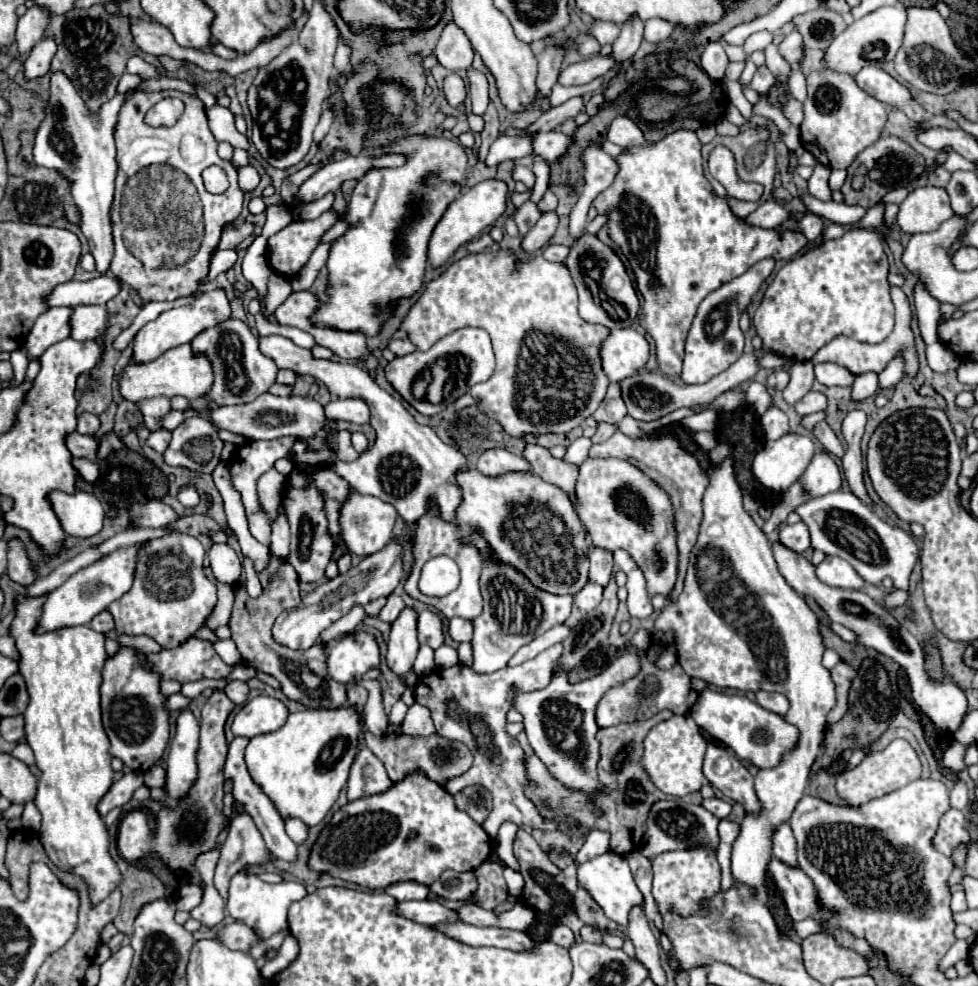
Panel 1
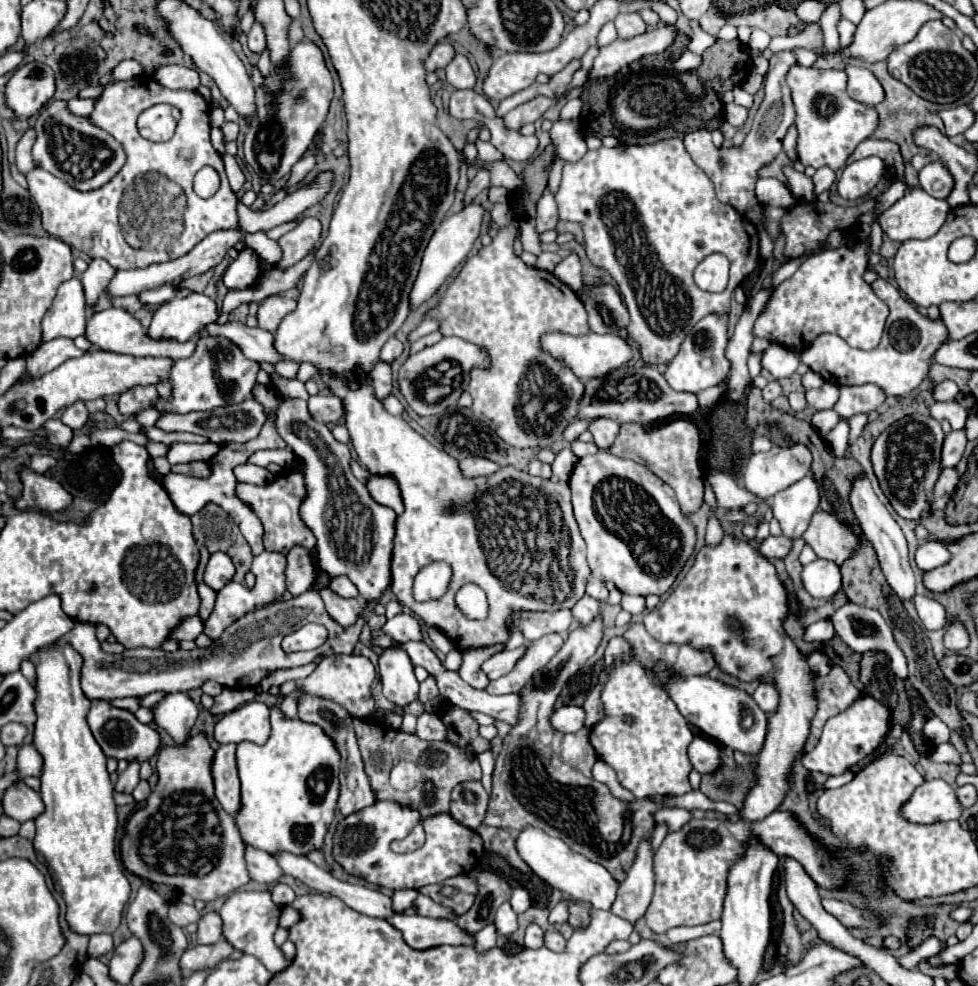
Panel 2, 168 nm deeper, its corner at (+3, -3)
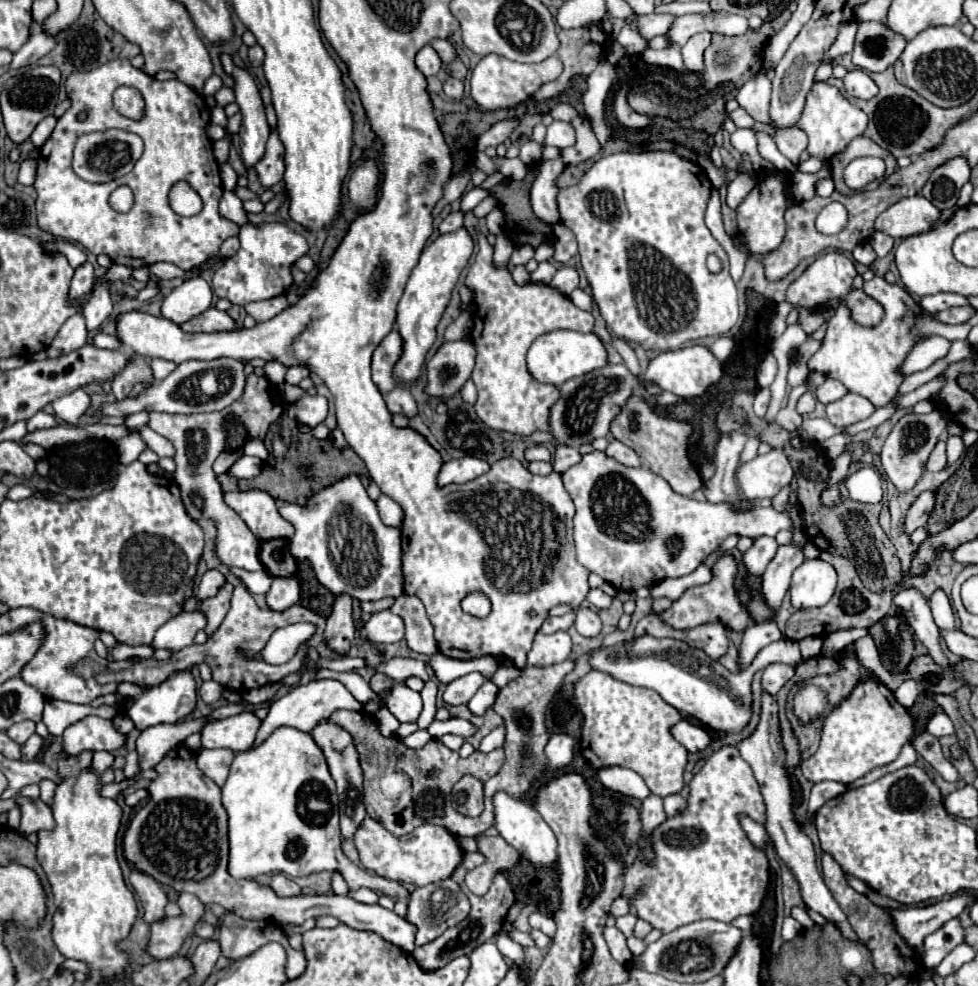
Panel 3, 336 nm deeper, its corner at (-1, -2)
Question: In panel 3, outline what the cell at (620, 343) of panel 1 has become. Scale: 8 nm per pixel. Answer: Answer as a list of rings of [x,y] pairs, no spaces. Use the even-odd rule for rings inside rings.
[[[553,331],[541,335],[533,341],[527,353],[527,371],[539,383],[561,385],[573,377],[581,377],[593,369],[607,365],[607,351],[595,333],[577,333],[577,331]]]

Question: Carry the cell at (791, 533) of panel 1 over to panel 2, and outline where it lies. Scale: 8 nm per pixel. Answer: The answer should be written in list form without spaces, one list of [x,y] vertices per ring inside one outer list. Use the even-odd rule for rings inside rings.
[[[769,536],[763,544],[761,544],[761,552],[769,558],[787,558],[793,550],[793,540],[789,540],[787,536]]]

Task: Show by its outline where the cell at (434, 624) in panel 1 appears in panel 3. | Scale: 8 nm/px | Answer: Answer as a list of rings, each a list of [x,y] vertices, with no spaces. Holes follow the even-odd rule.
[[[391,611],[373,613],[365,625],[359,629],[359,637],[371,643],[395,643],[405,635],[403,619],[393,615]]]

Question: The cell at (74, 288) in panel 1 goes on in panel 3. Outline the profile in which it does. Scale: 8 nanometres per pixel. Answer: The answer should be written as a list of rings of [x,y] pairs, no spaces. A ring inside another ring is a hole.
[[[221,163],[219,165],[219,171],[221,171],[221,181],[223,181],[223,189],[229,189],[233,191],[235,185],[237,185],[237,175],[233,171],[233,167],[229,163]]]

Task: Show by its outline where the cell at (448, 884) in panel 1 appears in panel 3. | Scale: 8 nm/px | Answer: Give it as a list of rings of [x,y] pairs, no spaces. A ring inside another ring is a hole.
[[[443,879],[425,887],[417,887],[407,905],[405,919],[417,927],[417,945],[425,945],[433,939],[437,939],[441,933],[445,933],[449,927],[461,923],[469,915],[469,899],[459,889],[459,885],[453,879]]]

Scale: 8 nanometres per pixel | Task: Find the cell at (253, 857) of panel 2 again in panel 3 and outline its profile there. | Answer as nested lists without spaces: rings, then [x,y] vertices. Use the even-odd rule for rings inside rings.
[[[275,875],[273,877],[273,883],[271,883],[271,889],[277,895],[281,895],[281,897],[297,897],[297,895],[301,895],[301,887],[297,883],[293,883],[285,875]]]

